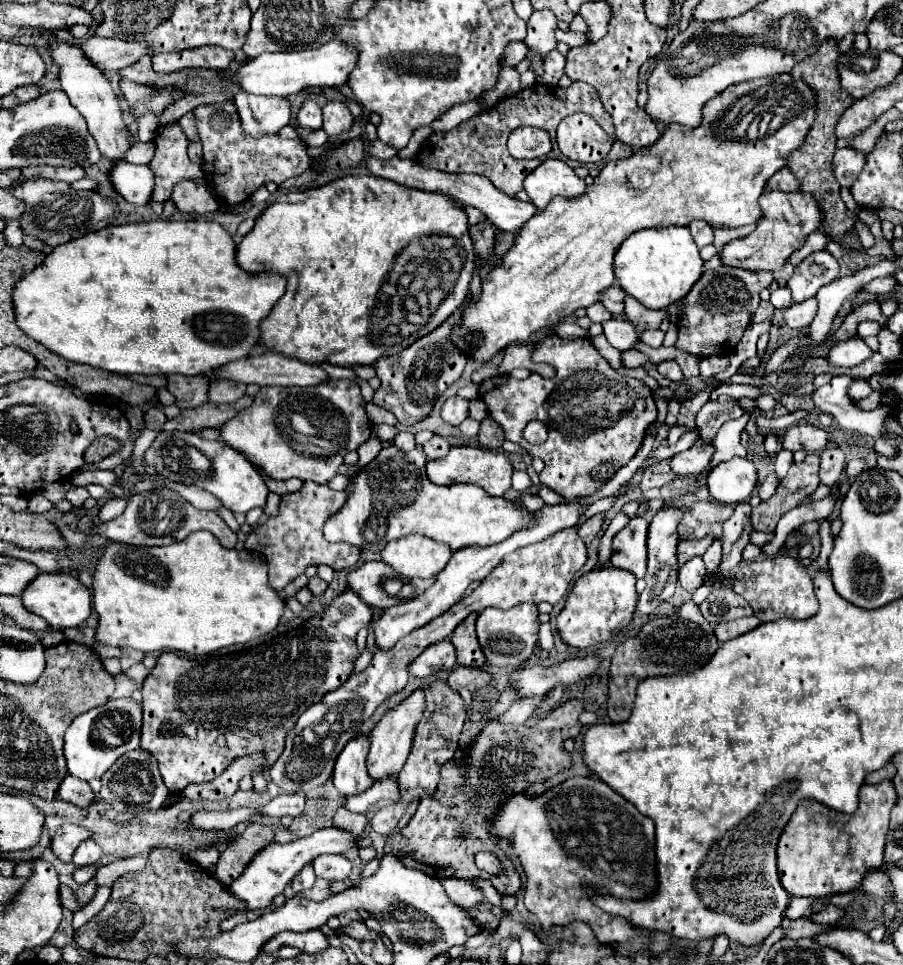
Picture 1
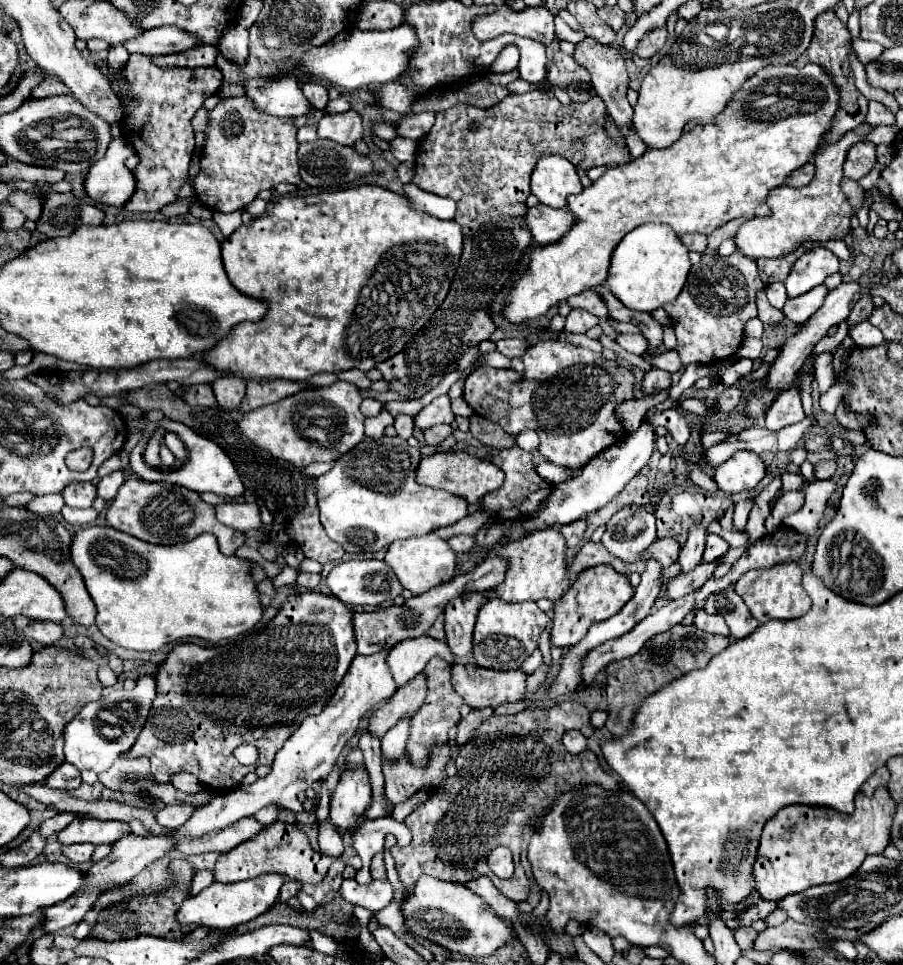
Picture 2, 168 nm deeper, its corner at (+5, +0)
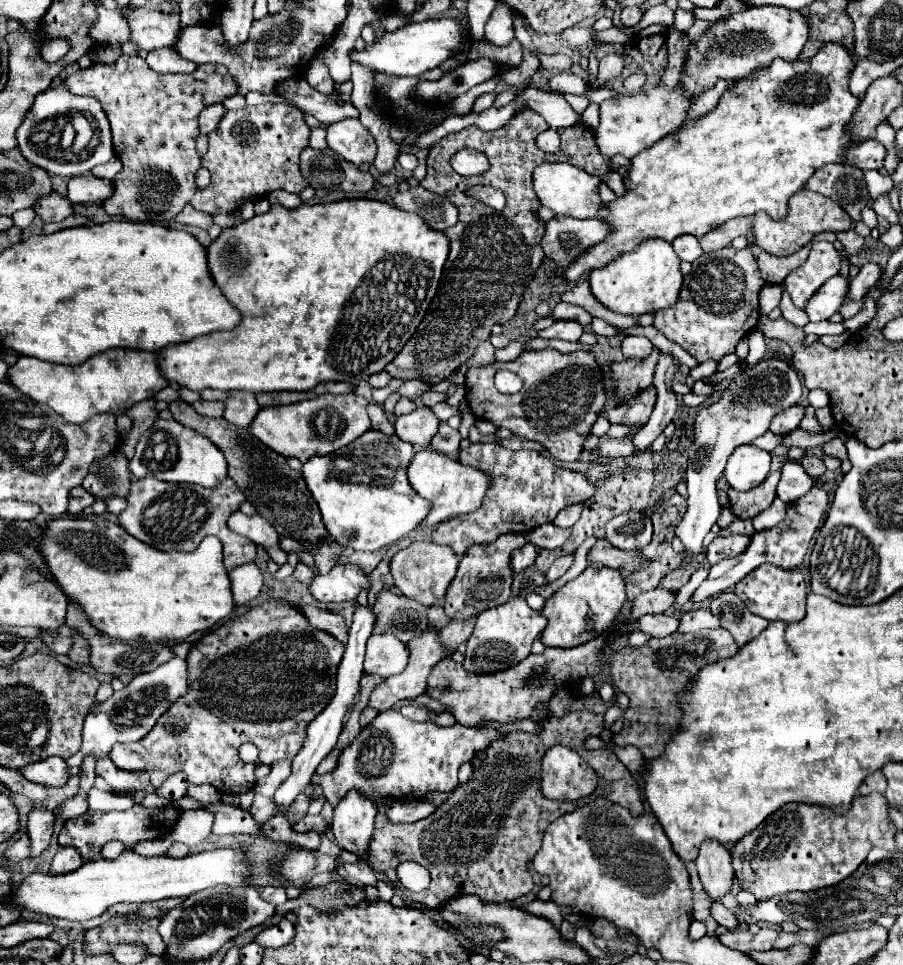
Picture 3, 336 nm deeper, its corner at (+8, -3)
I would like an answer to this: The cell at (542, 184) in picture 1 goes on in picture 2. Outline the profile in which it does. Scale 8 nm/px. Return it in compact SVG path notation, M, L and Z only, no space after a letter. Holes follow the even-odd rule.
M547 155L541 157L531 175L531 193L539 203L549 207L565 207L565 199L571 193L581 193L581 181L575 165L565 157Z

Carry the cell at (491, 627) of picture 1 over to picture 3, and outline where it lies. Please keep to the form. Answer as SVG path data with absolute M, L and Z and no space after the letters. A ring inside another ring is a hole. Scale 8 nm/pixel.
M516 596L502 606L488 608L480 612L476 628L470 640L466 642L466 654L462 666L466 672L472 674L490 674L510 668L530 654L532 642L538 638L538 634L542 634L544 628L546 628L546 618L540 612L534 612L522 596Z

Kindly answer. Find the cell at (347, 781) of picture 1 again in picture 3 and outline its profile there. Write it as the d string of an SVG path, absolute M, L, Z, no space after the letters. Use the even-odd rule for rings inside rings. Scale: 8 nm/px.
M352 790L336 808L332 820L332 832L340 848L362 858L368 852L372 840L376 806L356 790Z

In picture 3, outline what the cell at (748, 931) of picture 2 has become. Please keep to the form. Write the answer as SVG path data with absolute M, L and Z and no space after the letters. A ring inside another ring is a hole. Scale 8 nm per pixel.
M720 902L720 904L710 904L710 912L712 912L712 916L714 916L714 920L720 924L720 926L724 926L724 928L728 928L728 930L738 930L738 920L734 918L734 914Z

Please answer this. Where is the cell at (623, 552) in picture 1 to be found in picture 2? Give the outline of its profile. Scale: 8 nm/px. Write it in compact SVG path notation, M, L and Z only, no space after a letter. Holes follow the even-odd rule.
M623 507L611 517L603 533L605 549L625 563L639 563L655 539L655 515L645 507Z

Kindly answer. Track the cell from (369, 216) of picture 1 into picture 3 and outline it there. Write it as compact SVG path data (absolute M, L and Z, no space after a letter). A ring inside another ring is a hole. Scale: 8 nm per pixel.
M342 200L342 202L332 202L332 204L302 204L294 210L286 210L284 206L276 204L268 214L254 216L246 222L240 222L232 228L224 228L222 234L206 248L206 258L208 258L208 268L214 284L222 290L222 294L232 302L232 306L242 314L240 324L234 330L228 332L212 332L208 336L190 340L188 344L170 344L168 348L162 348L158 352L160 360L160 372L164 372L166 380L172 384L184 386L188 390L206 390L206 388L218 388L218 390L244 390L252 394L260 392L296 392L296 390L312 390L320 382L330 382L330 380L342 380L342 382L352 382L358 384L358 376L372 376L376 372L382 372L388 362L396 358L400 348L412 338L416 332L420 320L424 318L428 304L432 302L444 262L448 258L448 238L444 232L436 232L428 228L420 216L408 214L400 208L394 208L386 202L378 200ZM232 258L240 258L244 266L228 266Z

